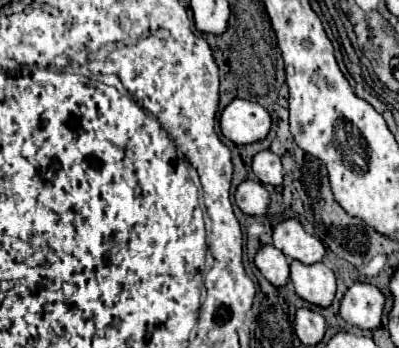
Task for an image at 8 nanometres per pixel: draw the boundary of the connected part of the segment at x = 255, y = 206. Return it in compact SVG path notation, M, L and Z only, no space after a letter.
M245 179L235 189L235 203L237 203L237 207L241 207L243 213L259 217L265 213L267 205L269 205L269 193L259 181Z

